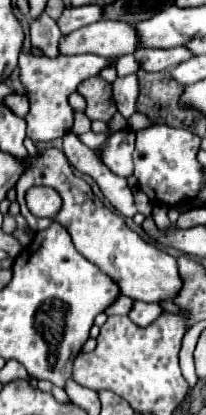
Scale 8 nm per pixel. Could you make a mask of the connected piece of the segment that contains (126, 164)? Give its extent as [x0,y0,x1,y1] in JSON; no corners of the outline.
[95,128,135,176]

